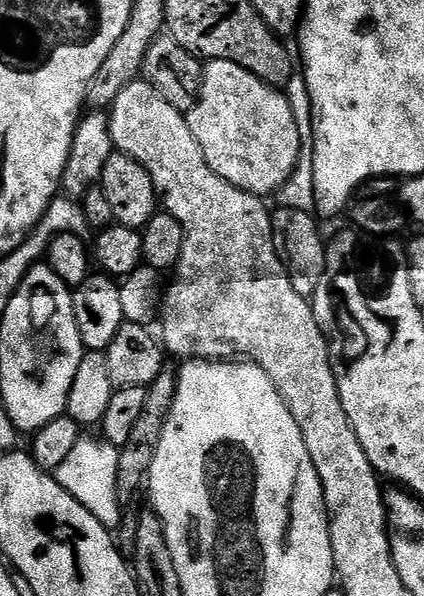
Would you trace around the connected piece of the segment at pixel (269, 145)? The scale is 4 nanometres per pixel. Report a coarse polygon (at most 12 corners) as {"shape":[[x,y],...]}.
{"shape":[[208,61],[185,117],[205,164],[274,195],[300,140],[289,100]]}

